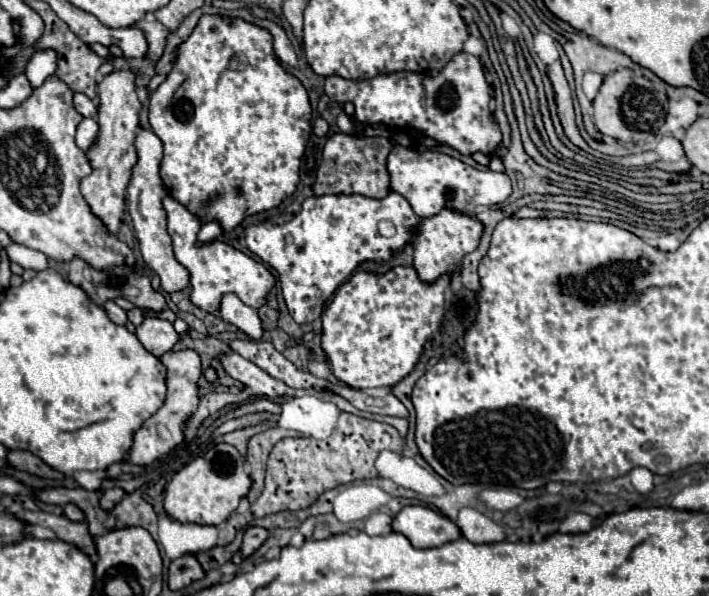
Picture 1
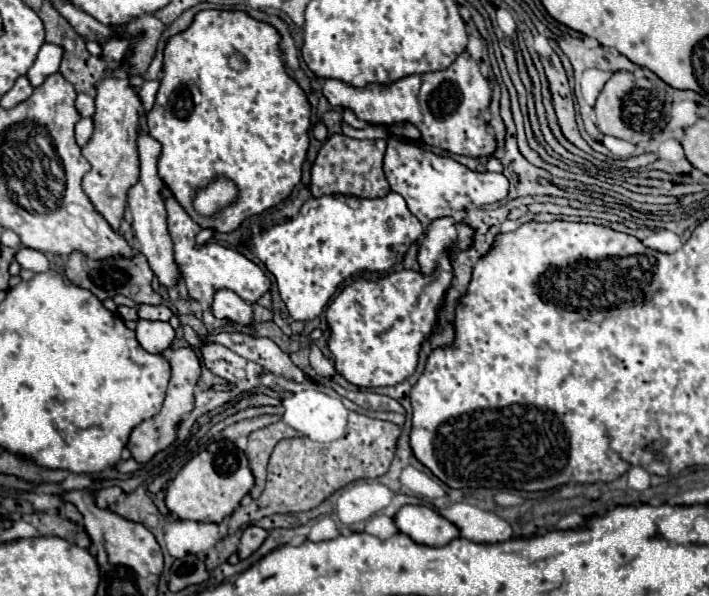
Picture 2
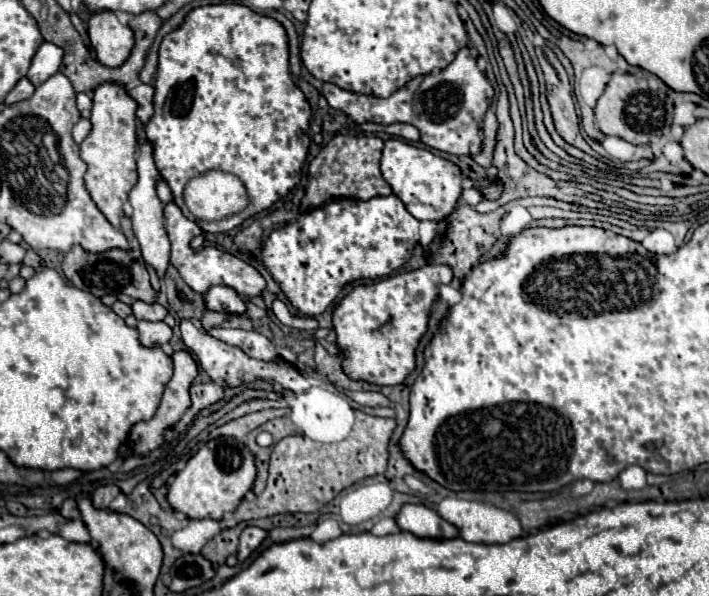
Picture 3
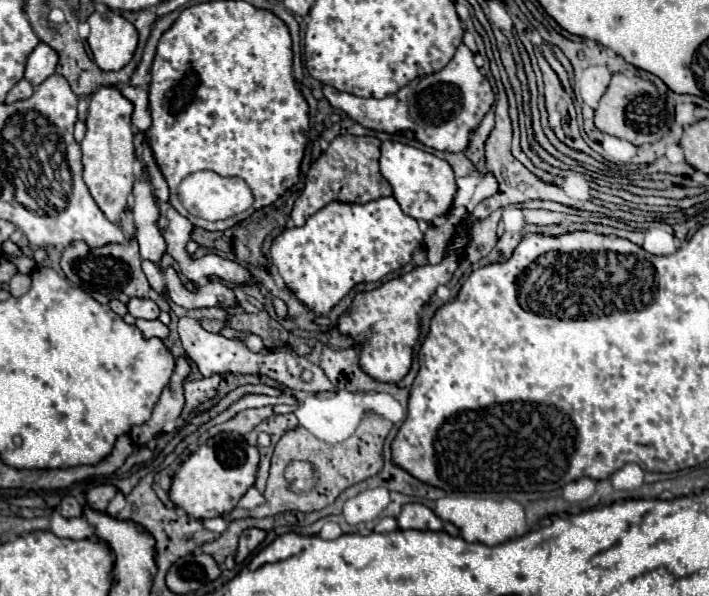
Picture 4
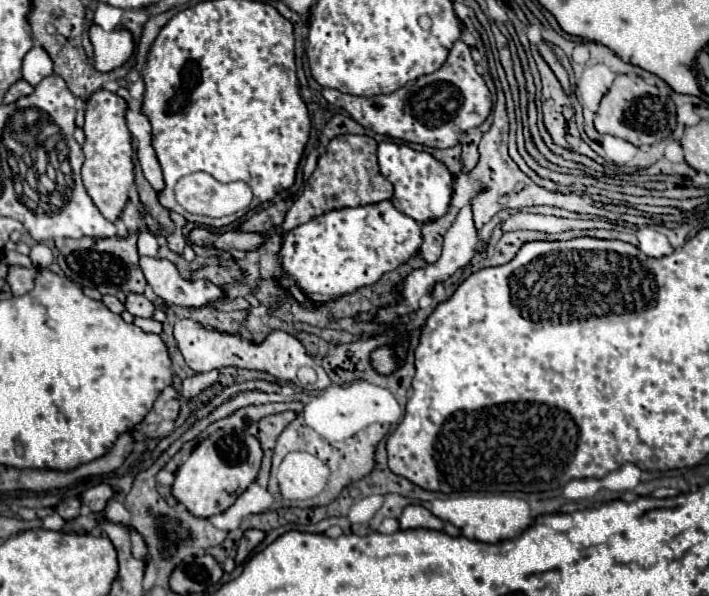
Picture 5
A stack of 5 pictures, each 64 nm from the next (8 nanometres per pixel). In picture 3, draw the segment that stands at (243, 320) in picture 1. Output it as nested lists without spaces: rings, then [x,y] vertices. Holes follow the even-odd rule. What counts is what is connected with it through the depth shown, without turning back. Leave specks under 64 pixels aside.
[[[212,286],[206,294],[206,308],[212,312],[228,312],[242,316],[246,312],[246,302],[228,286]]]

